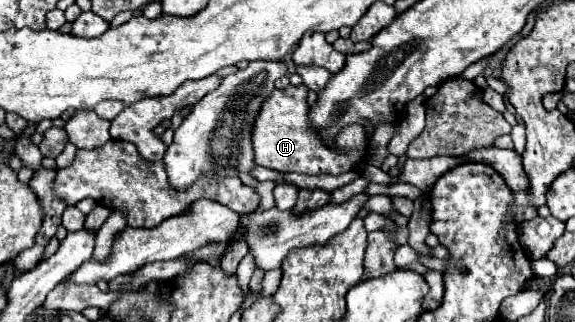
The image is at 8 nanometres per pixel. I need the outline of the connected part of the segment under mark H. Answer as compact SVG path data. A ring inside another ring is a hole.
M287 86L283 90L273 90L271 96L263 102L259 116L255 118L255 128L251 130L251 142L255 152L255 164L279 170L279 172L299 172L299 174L343 174L351 170L351 166L361 164L365 160L367 138L361 126L351 124L343 128L337 136L337 146L345 148L347 154L329 152L317 132L309 126L309 104L307 104L307 86Z

